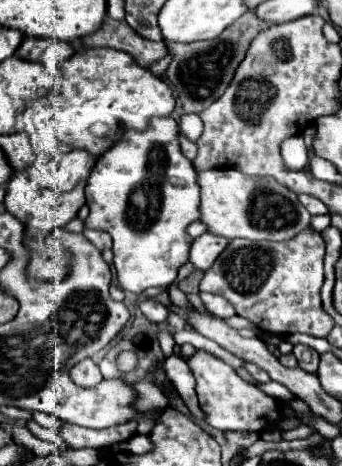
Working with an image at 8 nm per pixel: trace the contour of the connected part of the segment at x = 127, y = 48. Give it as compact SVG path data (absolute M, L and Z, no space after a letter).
M106 18L102 28L90 36L84 36L82 42L88 48L122 50L122 52L130 54L134 58L134 62L138 62L138 66L142 66L142 68L150 68L152 64L160 62L168 54L164 42L146 40L138 32L134 32L124 20L118 22L112 18Z

